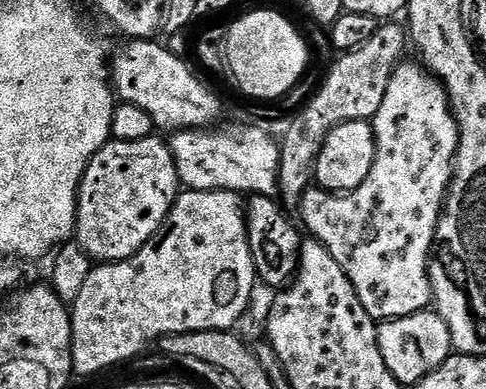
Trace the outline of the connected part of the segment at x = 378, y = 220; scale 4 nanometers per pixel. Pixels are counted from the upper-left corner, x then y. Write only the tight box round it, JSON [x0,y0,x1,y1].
[299,60,461,320]

